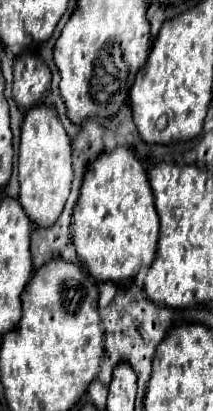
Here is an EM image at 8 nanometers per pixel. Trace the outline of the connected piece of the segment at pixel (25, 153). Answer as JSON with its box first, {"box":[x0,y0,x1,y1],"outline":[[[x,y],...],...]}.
{"box":[20,105,72,227],"outline":[[[38,105],[34,111],[28,111],[22,123],[22,139],[20,139],[20,205],[28,219],[38,227],[50,227],[60,217],[64,203],[72,185],[72,151],[70,139],[62,123],[58,121],[58,113],[50,105]]]}

